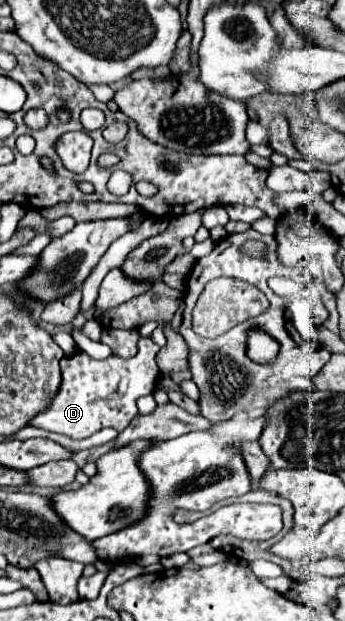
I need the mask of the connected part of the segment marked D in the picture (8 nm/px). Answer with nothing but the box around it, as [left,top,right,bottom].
[28,337,160,439]

